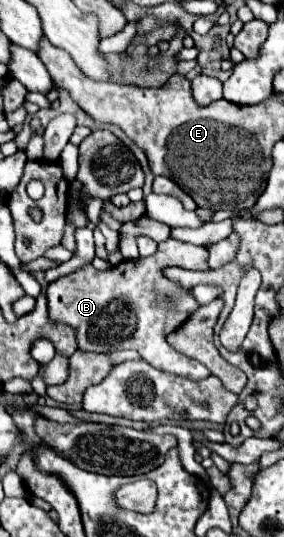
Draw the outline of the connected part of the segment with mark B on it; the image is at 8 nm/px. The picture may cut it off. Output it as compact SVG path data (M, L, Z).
M169 238L159 244L153 256L123 260L109 270L95 270L91 264L85 264L49 284L49 318L53 322L69 324L75 328L79 350L135 350L141 354L141 358L163 372L203 380L209 376L207 368L201 362L173 350L173 346L165 342L169 332L175 332L185 320L189 320L199 304L191 290L181 288L173 280L165 278L163 270L171 266L185 270L207 270L207 256L209 252L203 246L193 246Z

